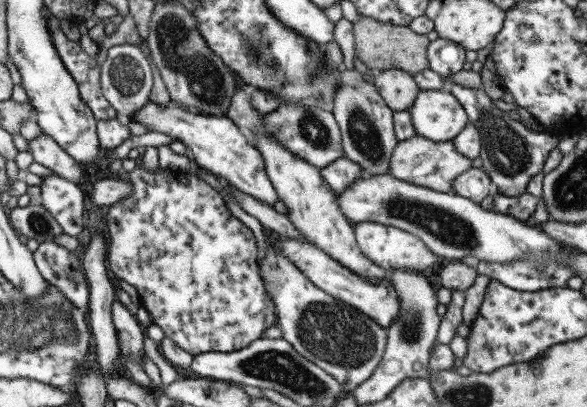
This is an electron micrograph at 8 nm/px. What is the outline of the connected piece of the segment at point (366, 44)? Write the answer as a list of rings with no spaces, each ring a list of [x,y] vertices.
[[[363,16],[353,24],[353,35],[355,35],[358,58],[375,72],[395,68],[413,76],[415,73],[429,68],[426,51],[430,41],[426,35],[418,35],[408,26],[383,24],[381,21]]]

